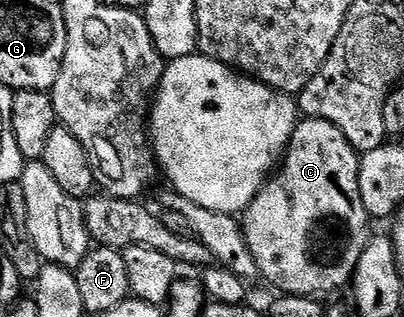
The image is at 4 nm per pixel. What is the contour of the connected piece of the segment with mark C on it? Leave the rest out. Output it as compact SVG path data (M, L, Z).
M304 118L299 121L282 157L278 171L260 189L242 213L244 237L254 256L260 276L268 279L281 293L289 296L319 297L320 292L332 292L351 281L370 239L370 217L362 206L358 190L360 156L346 142L346 134L325 120Z

